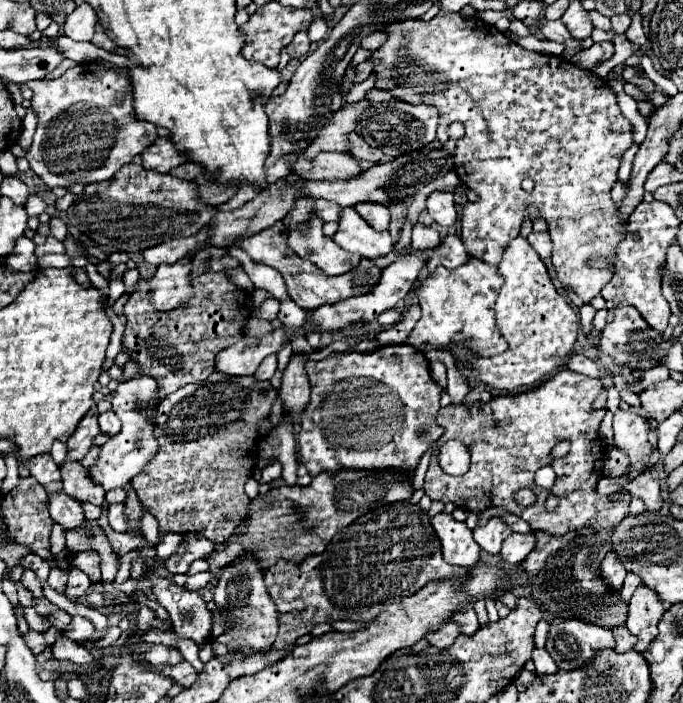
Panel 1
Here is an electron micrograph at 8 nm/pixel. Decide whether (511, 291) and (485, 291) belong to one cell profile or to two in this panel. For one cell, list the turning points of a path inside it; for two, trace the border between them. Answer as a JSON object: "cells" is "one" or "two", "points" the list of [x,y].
{"cells":"two","points":[[508,346],[504,335],[499,331],[496,322],[496,311],[494,310],[499,291],[504,285],[504,279],[498,270],[498,266]]}

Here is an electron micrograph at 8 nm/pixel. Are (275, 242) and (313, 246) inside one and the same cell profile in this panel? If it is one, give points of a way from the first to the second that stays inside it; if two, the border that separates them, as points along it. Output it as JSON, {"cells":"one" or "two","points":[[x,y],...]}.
{"cells":"two","points":[[288,230],[287,242],[290,250],[294,251],[294,254],[300,255],[301,259],[308,259],[328,276],[341,275]]}

